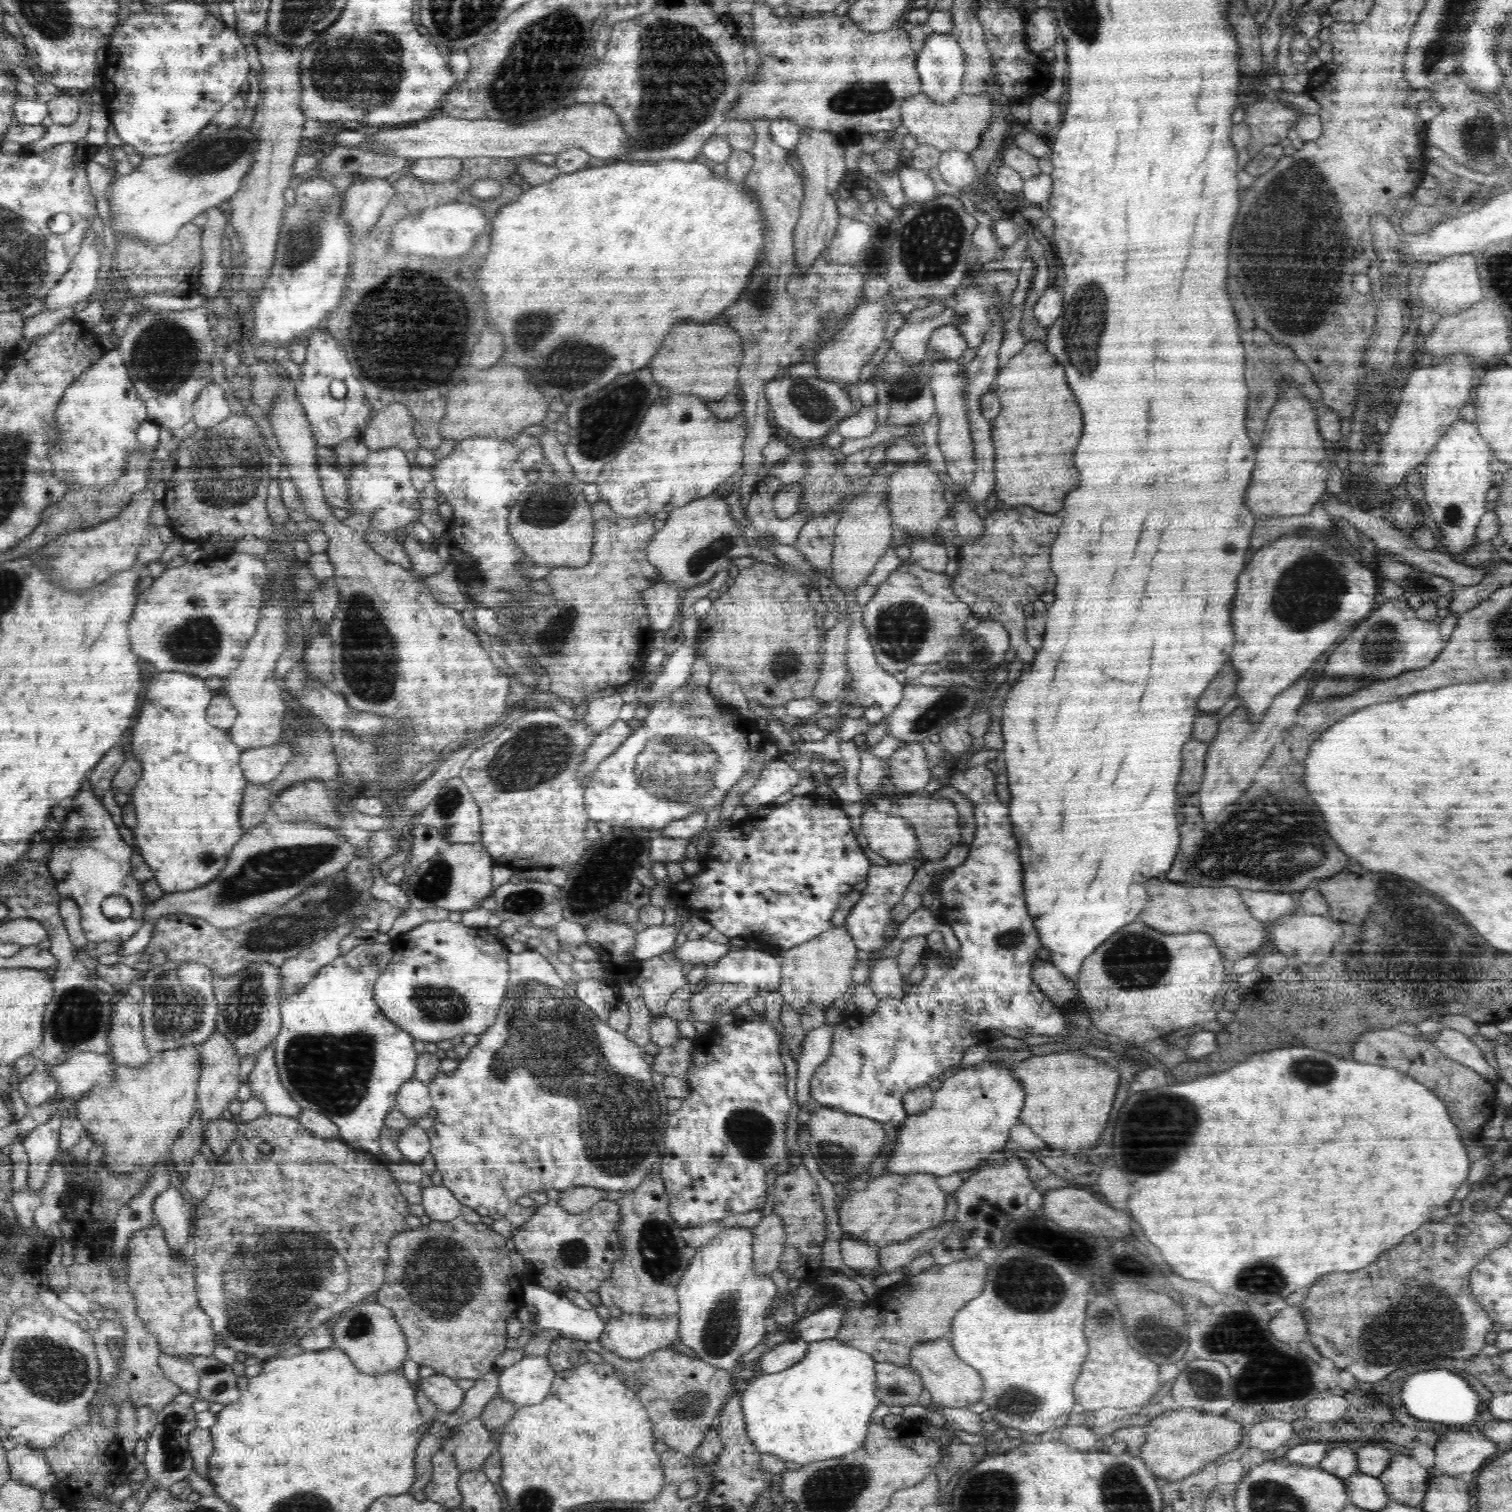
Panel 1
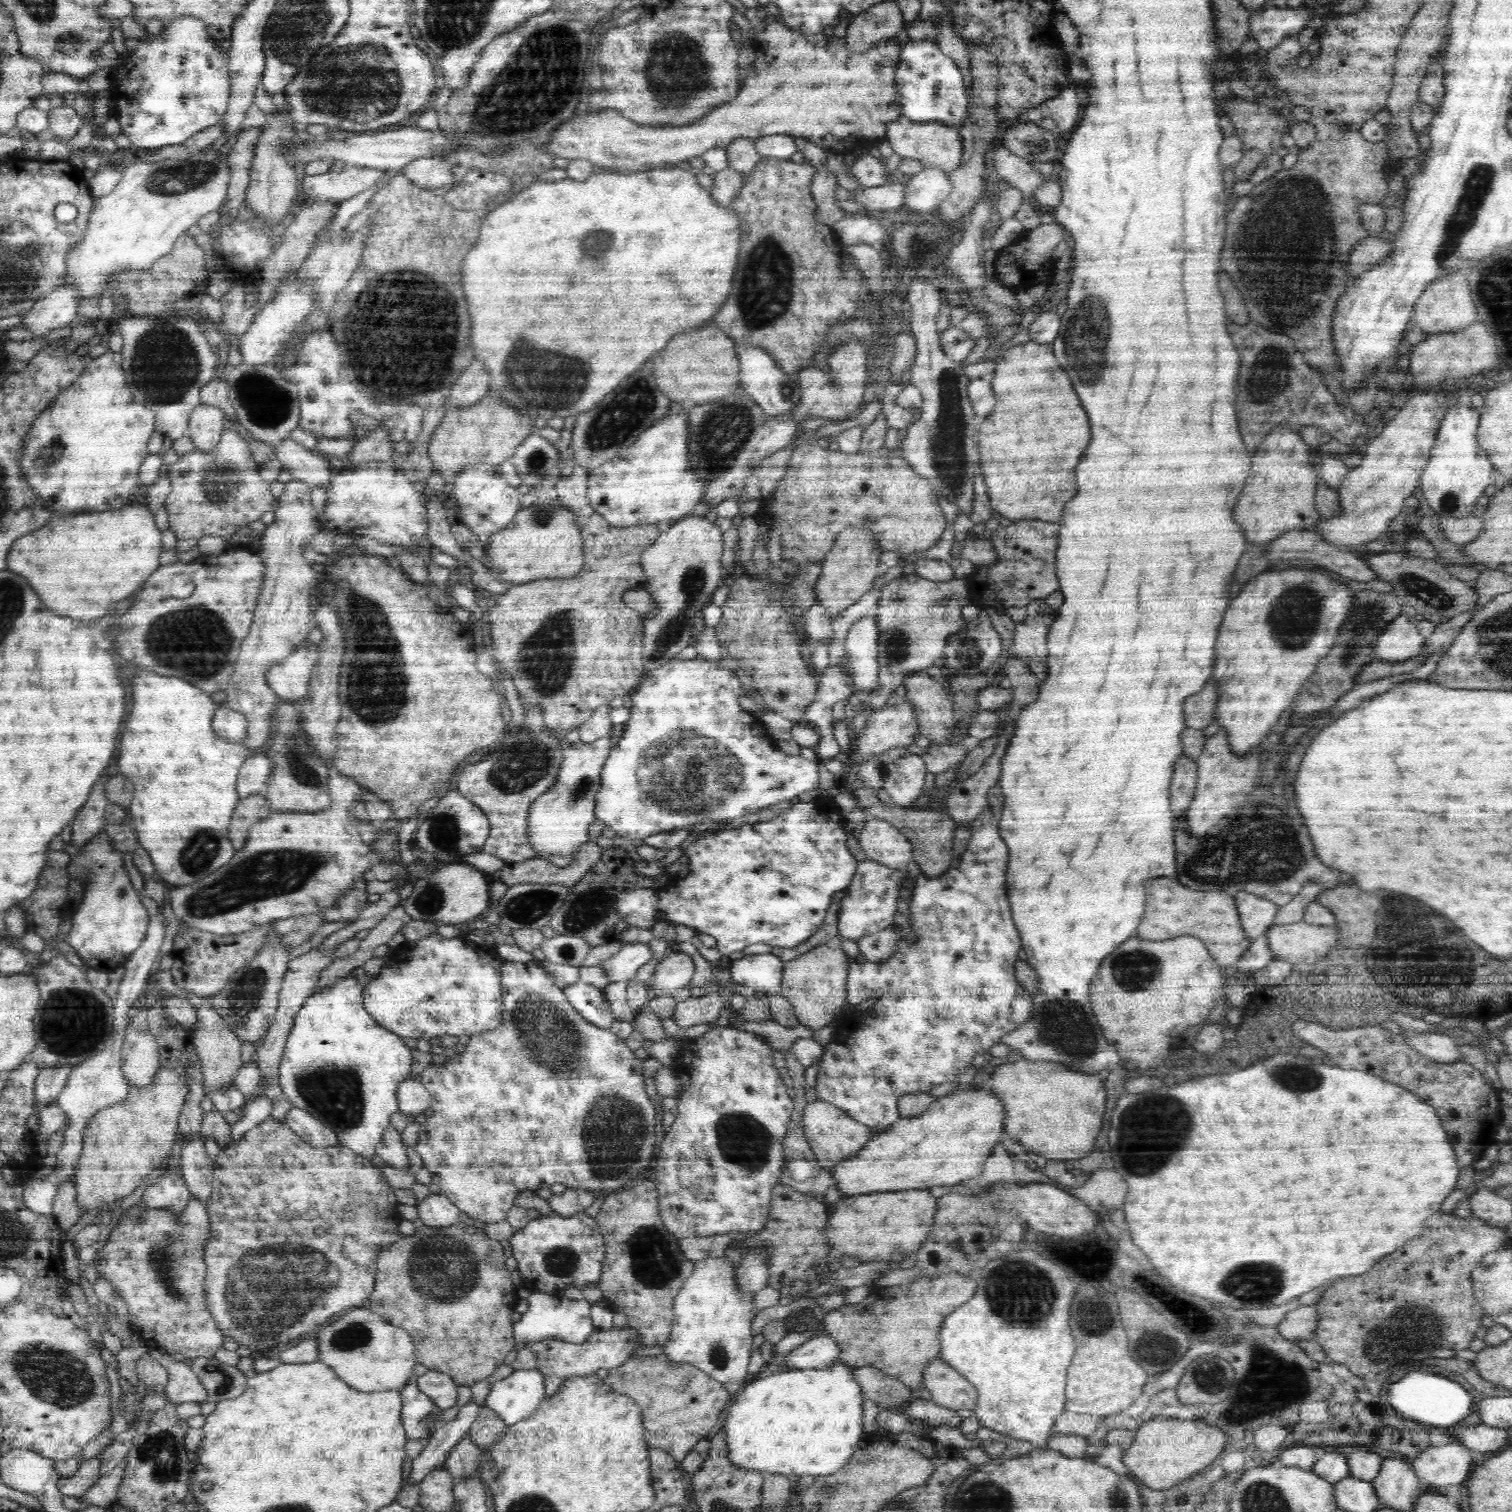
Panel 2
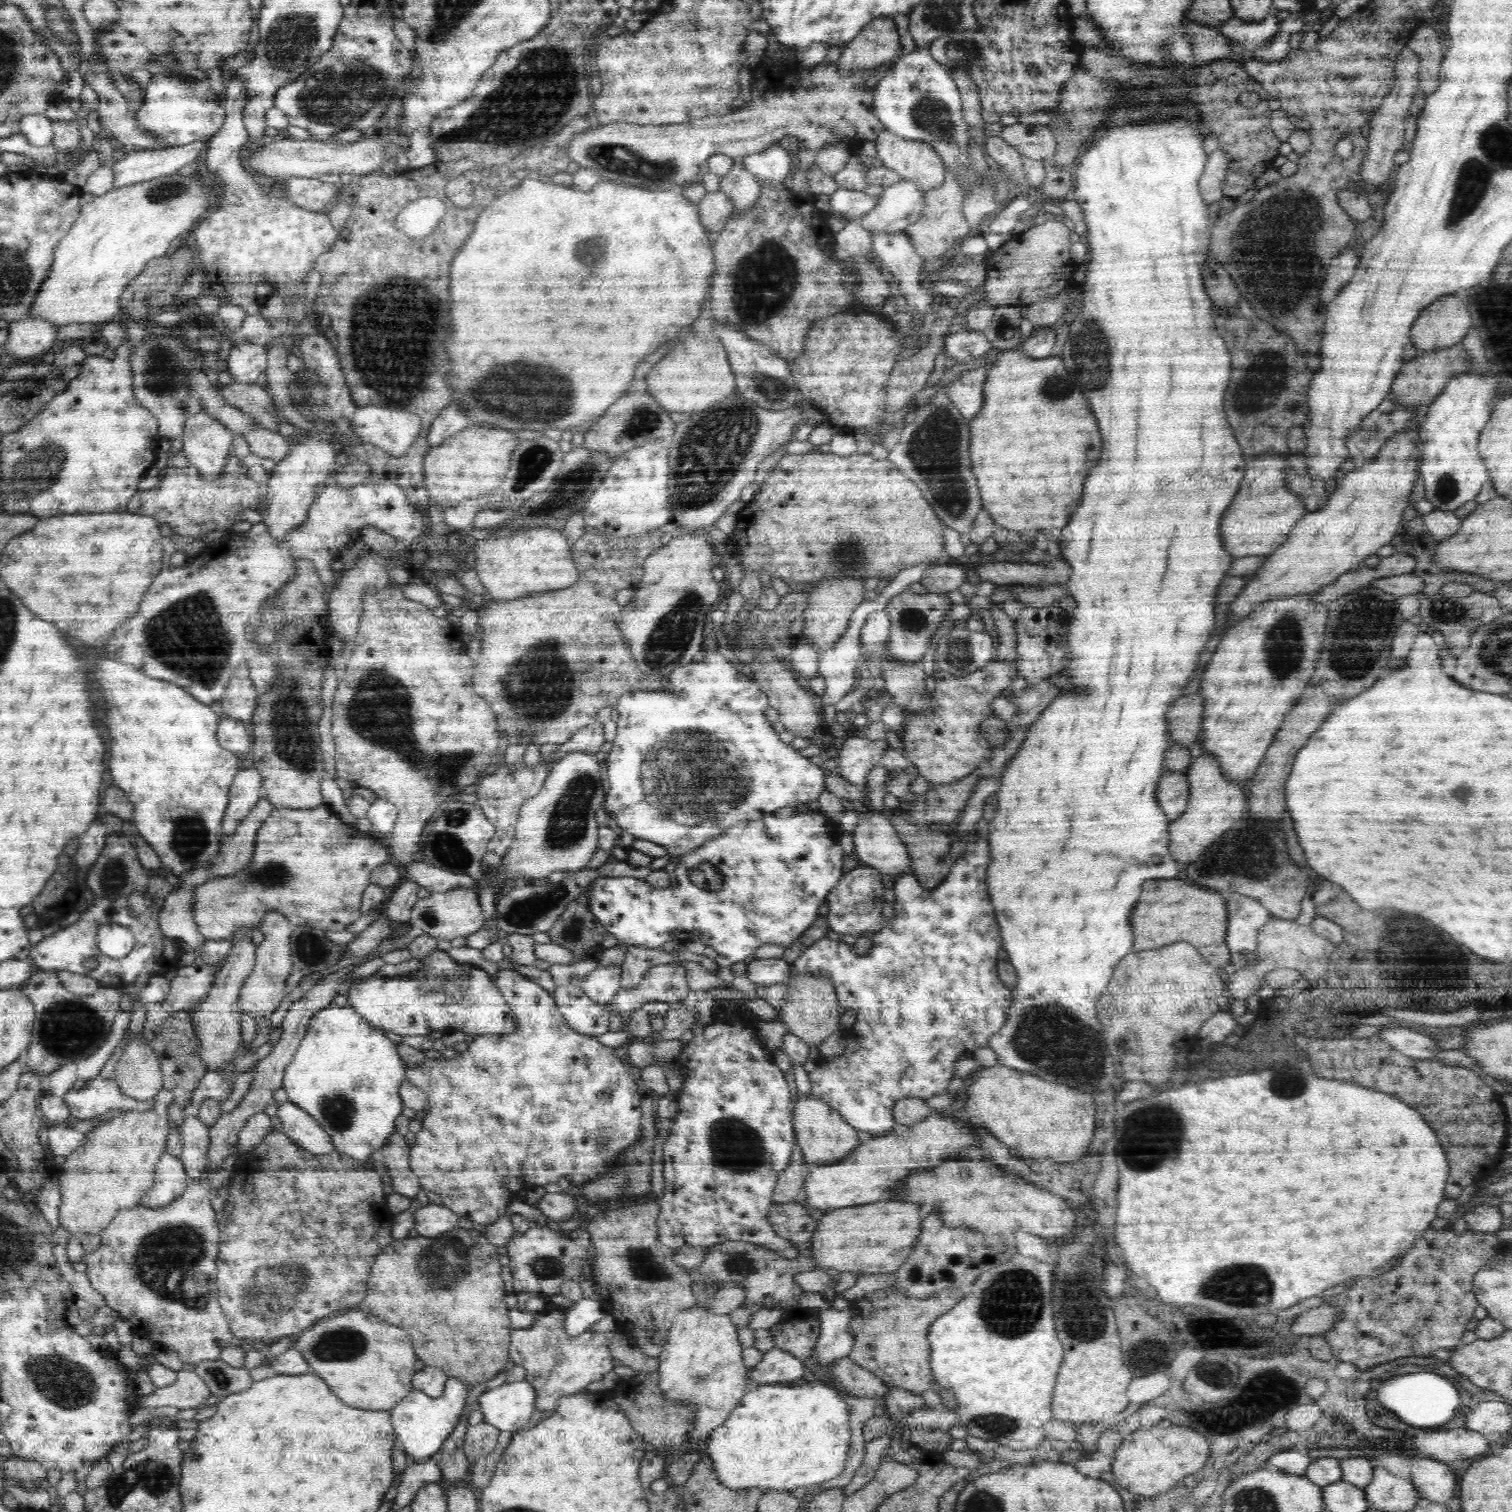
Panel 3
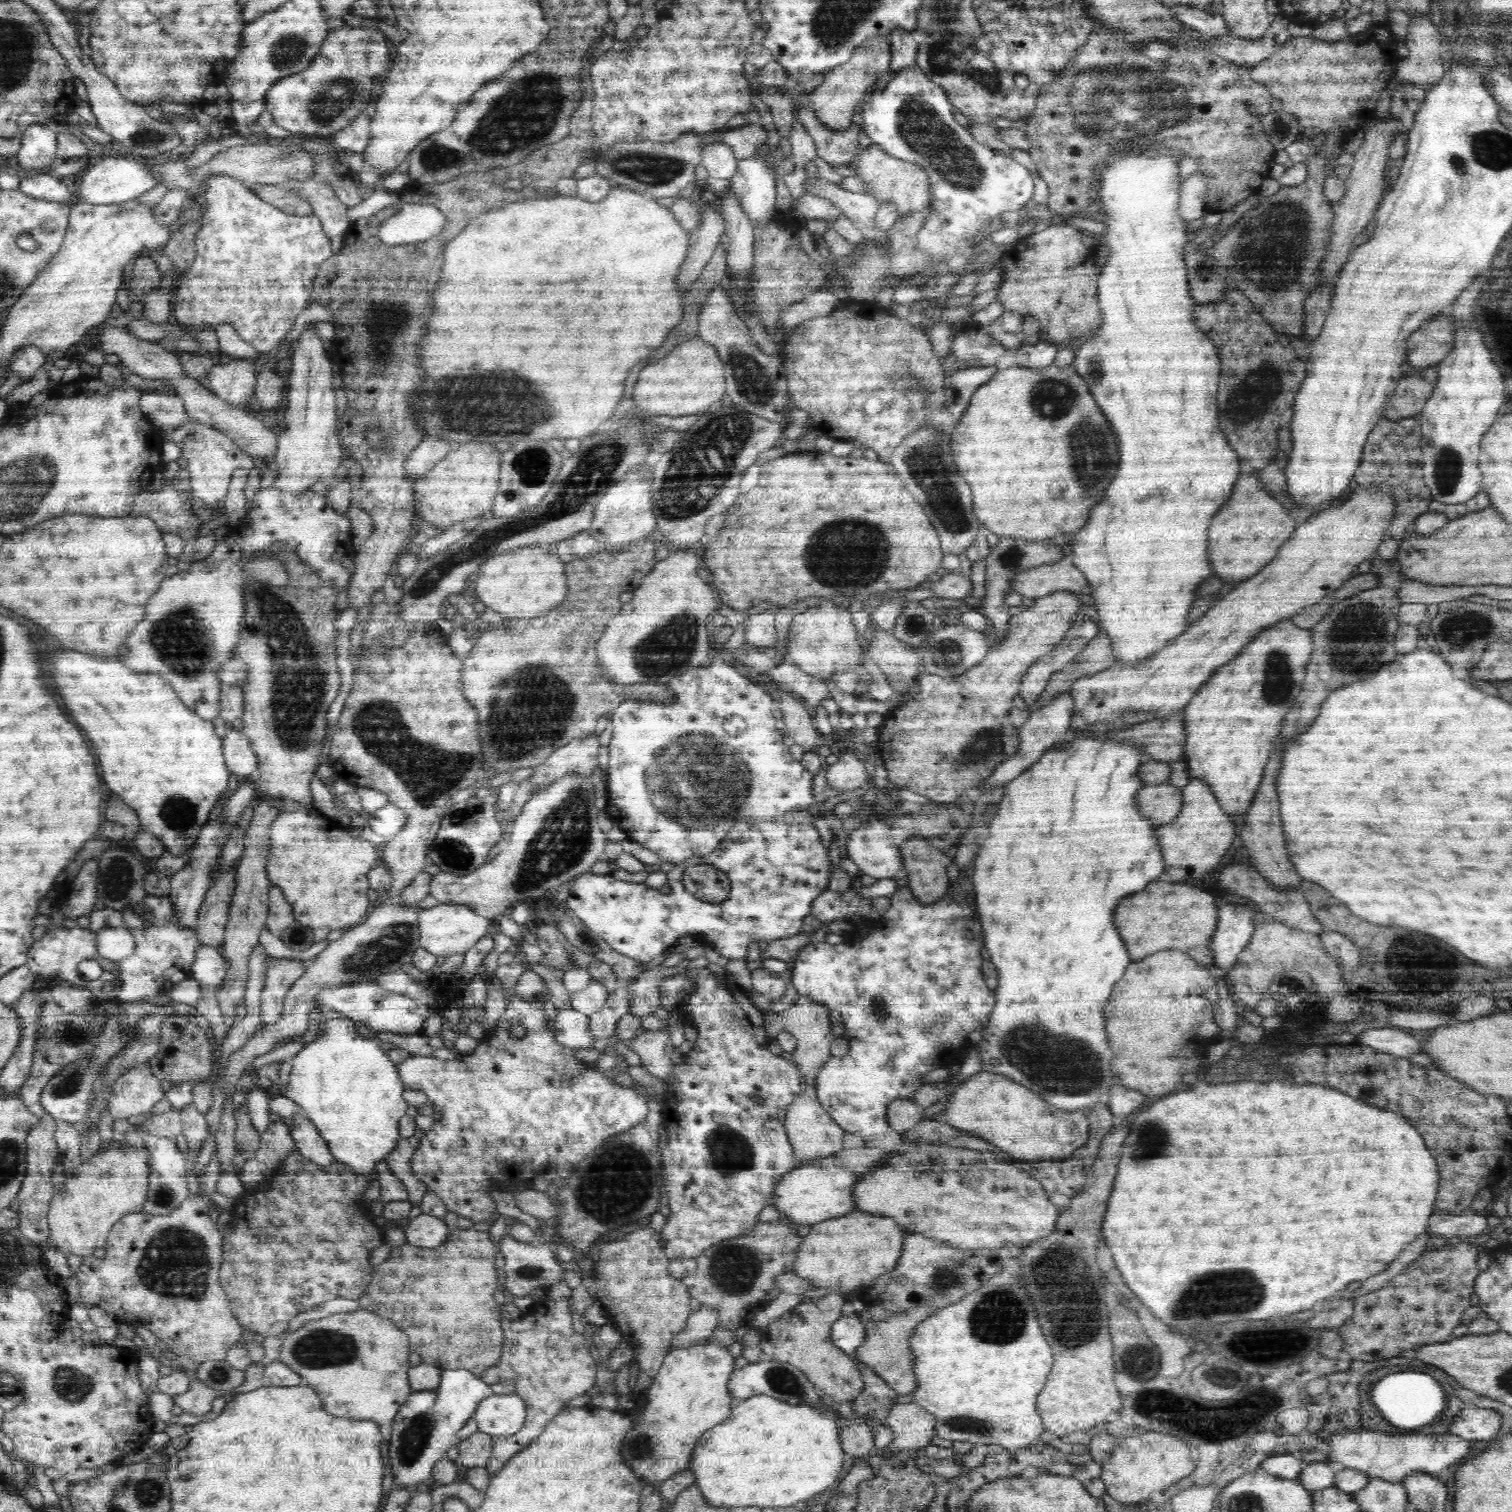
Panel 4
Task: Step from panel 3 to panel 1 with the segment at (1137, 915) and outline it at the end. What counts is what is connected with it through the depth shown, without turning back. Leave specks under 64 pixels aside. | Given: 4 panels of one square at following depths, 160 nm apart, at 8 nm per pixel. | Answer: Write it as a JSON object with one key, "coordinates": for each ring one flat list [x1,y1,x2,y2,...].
{"coordinates":[[1156,878,1150,880,1146,888,1148,904,1136,922,1144,922,1164,934,1206,932,1215,940,1224,960,1236,962,1250,956,1270,939,1265,930,1266,921,1260,922,1251,912,1246,912,1248,907,1244,906,1236,888,1190,888,1174,882,1160,882]]}

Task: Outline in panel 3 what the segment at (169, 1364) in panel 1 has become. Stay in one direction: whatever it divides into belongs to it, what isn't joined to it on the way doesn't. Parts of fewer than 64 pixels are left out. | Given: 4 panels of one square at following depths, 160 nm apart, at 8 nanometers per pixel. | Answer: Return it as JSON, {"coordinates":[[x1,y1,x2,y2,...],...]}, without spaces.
{"coordinates":[[192,1367,176,1372,178,1380,166,1388,157,1388,152,1394,140,1394,139,1407,176,1406,179,1409,199,1408,211,1395,208,1385,198,1376]]}

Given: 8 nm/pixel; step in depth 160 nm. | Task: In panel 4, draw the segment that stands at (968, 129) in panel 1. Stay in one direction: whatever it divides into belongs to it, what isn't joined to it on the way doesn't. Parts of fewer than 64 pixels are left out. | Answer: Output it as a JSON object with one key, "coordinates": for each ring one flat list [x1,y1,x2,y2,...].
{"coordinates":[[872,144,866,150,858,152,852,166,855,168,856,176,867,184,866,193,872,195,879,204,884,202,893,204,900,218,912,212,922,212,929,206,931,195,929,176,918,164,888,156,877,144]]}

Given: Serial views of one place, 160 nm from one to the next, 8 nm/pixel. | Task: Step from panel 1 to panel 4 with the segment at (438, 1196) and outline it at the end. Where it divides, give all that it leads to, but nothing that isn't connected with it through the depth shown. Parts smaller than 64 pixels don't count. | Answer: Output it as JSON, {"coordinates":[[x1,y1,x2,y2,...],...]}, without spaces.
{"coordinates":[[424,1213,411,1219,403,1230,407,1243,418,1248,436,1248,450,1235,443,1218]]}

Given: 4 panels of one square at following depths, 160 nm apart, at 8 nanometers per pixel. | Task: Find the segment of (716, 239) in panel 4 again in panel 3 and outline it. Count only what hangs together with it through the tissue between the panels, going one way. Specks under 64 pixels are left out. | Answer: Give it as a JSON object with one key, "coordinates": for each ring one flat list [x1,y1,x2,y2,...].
{"coordinates":[[721,190,708,193,701,199,697,208,701,222,707,228,707,232,712,234,714,240,724,230,726,222,735,212,731,198,728,198]]}

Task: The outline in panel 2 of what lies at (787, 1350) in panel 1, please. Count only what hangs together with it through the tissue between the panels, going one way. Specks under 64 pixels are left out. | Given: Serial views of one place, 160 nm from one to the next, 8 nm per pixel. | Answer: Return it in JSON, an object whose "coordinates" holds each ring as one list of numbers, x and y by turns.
{"coordinates":[[820,1333,804,1344,788,1352,780,1362,790,1368,828,1368,838,1359,840,1347,838,1343,827,1334]]}

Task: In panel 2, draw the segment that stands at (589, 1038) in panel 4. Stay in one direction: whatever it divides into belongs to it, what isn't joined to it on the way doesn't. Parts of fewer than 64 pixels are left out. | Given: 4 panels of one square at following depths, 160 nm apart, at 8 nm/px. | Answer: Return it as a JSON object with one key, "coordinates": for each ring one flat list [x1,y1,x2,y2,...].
{"coordinates":[[577,984,564,988,564,995,570,1006,590,1023,598,1028,611,1029,615,1022,605,993,593,985]]}

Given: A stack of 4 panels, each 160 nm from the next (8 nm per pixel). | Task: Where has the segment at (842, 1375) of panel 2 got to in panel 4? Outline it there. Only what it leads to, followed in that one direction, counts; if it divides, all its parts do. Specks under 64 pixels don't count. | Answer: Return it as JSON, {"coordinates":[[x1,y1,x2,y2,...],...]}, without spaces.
{"coordinates":[[758,1394,758,1396,752,1396,752,1398,736,1402,732,1407,730,1416,727,1416,727,1419,715,1428,707,1430,700,1440,696,1442,696,1446,693,1447,694,1452,692,1452,689,1468,694,1473,695,1484,698,1484,698,1489,700,1489,700,1493,702,1493,706,1504,708,1506,715,1506,716,1508,757,1506,763,1509,792,1507,798,1504,798,1502,808,1501,808,1499,826,1491,828,1487,833,1486,834,1482,840,1478,844,1466,845,1455,844,1451,842,1451,842,1445,840,1445,841,1430,836,1425,835,1417,832,1417,835,1415,834,1405,829,1401,825,1401,825,1404,821,1405,820,1408,814,1408,807,1404,786,1404,783,1400,776,1400,765,1394]]}

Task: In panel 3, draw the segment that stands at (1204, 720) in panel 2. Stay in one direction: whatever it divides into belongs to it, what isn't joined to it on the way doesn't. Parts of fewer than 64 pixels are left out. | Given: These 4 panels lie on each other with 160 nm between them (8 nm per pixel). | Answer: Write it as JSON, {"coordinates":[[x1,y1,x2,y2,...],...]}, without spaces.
{"coordinates":[[1184,696,1172,704,1165,716,1172,745,1189,748,1198,740,1203,719,1202,706,1200,696]]}

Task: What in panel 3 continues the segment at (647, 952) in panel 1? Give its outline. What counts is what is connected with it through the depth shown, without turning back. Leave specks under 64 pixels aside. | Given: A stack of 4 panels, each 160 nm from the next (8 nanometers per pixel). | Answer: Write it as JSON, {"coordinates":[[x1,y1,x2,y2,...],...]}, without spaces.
{"coordinates":[[622,966,599,967,582,978,579,988,592,1002,605,1004,610,1002,621,988]]}

